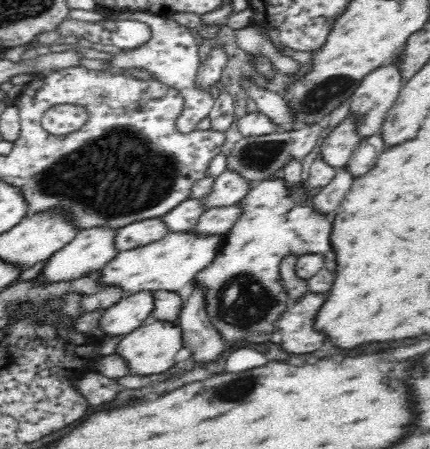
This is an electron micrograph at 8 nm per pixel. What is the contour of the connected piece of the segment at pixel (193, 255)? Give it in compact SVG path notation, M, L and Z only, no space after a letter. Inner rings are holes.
M197 228L170 231L162 240L146 244L131 251L120 251L103 268L103 282L106 285L119 284L127 294L142 291L168 291L177 293L195 280L195 276L223 251L229 231L202 232Z

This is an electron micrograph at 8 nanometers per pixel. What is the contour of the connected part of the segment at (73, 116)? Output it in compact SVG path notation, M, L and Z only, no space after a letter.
M58 105L49 108L41 123L52 135L65 135L78 130L85 123L86 111L80 106Z

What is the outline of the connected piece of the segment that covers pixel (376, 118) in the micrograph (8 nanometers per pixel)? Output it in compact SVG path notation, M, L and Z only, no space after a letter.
M401 55L390 63L376 67L367 74L352 93L351 113L365 116L359 122L363 136L370 136L382 128L387 110L394 106L405 80L401 75Z

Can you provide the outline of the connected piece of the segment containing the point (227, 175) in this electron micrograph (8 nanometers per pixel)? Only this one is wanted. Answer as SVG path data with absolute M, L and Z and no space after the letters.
M226 168L216 179L213 191L206 196L207 206L228 206L234 204L250 192L256 182L246 178L235 168Z

